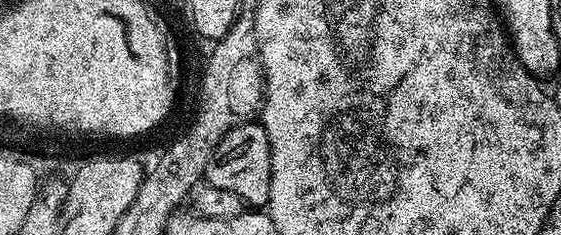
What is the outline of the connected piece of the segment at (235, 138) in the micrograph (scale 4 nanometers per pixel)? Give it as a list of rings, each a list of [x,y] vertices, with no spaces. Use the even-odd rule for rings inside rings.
[[[247,123],[228,130],[206,164],[205,184],[232,191],[250,207],[266,205],[270,190],[270,144],[261,123]]]

